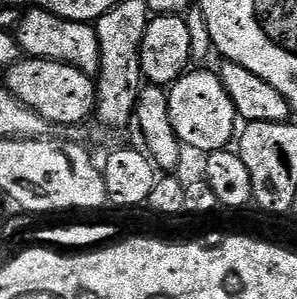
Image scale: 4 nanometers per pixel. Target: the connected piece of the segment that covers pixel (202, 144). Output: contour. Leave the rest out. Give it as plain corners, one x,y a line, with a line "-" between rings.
187,71
175,84
169,85
168,110
171,114
172,129
178,135
181,145
187,149
195,148
202,152
201,154
229,149
240,128
238,110
217,71
194,71

